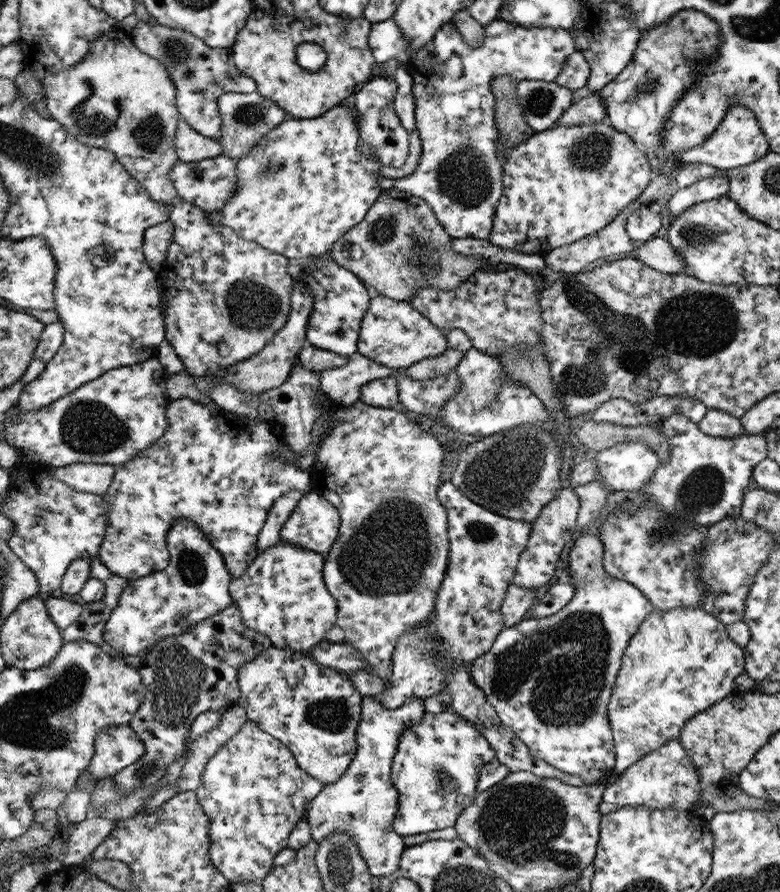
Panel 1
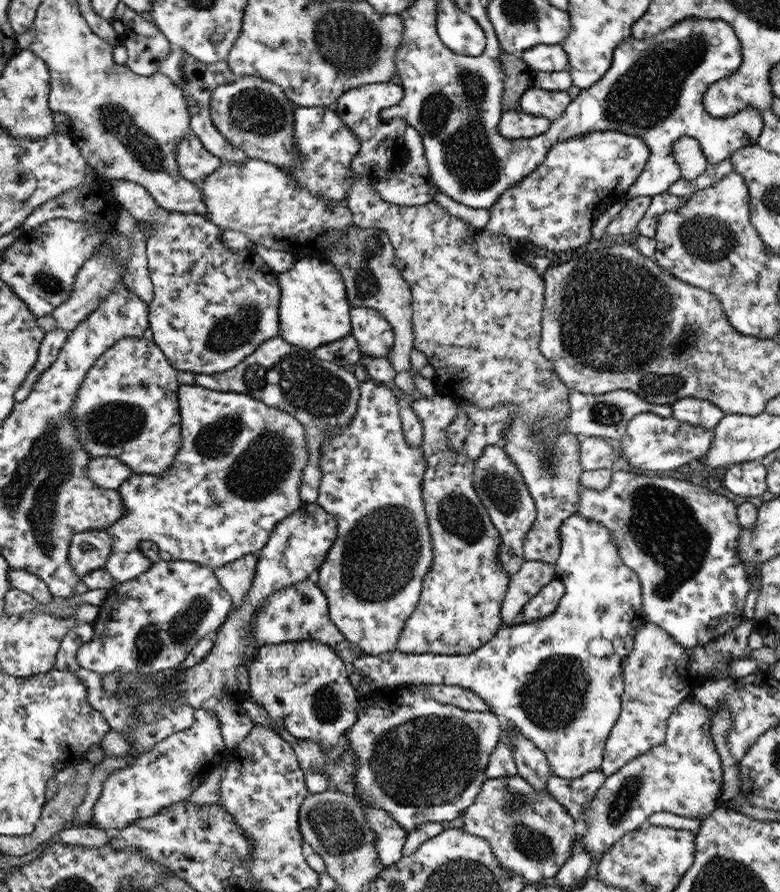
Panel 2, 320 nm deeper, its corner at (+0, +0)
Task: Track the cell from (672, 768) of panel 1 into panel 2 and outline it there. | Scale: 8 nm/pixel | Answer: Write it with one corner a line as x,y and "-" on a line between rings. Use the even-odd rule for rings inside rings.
692,694
678,704
677,710
670,715
666,723
665,739
662,744
651,748
640,757
625,763
617,771
604,777
602,785
595,791
593,800
585,805
582,819
587,831
581,835
582,845
590,852
593,861
599,860
602,854
627,832
644,826
647,817
654,812
672,812
685,818
705,818
714,811
719,803
722,787
722,768
718,750
715,749
710,736
710,718
708,710
693,699

